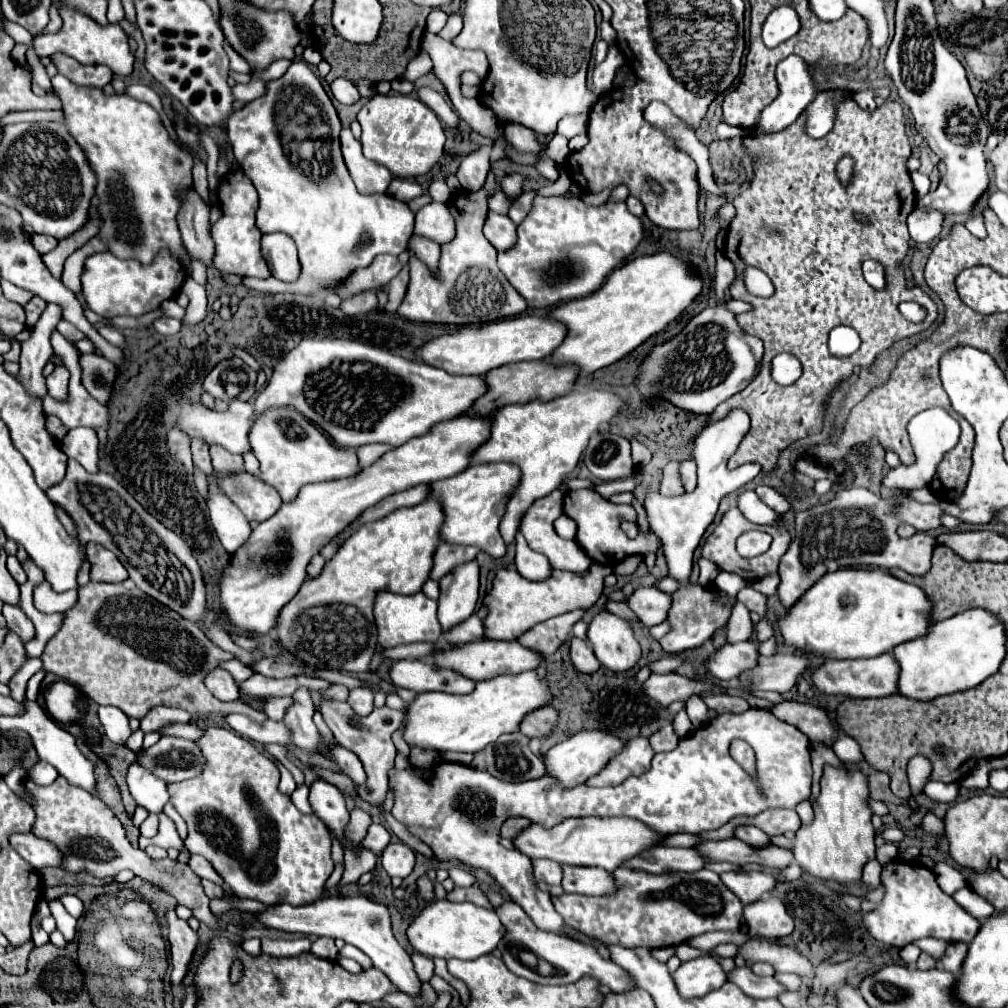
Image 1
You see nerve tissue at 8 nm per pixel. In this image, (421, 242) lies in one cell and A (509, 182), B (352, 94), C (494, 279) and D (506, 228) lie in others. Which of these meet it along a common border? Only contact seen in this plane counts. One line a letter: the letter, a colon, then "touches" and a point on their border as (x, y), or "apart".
A: apart
B: apart
C: touches (427, 264)
D: apart

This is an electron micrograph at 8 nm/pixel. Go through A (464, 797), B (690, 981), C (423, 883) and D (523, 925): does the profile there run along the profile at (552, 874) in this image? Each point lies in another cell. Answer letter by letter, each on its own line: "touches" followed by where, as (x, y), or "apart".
A: touches (533, 872)
B: apart
C: apart
D: apart

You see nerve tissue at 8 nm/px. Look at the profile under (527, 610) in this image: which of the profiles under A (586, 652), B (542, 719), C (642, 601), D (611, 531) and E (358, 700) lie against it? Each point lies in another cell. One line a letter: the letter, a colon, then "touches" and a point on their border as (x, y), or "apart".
A: apart
B: apart
C: apart
D: touches (601, 564)
E: apart

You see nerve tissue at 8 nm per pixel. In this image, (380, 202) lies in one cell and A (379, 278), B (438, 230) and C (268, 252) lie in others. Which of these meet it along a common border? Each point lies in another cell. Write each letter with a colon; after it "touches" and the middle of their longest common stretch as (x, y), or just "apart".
A: touches (362, 267)
B: touches (414, 223)
C: touches (293, 241)

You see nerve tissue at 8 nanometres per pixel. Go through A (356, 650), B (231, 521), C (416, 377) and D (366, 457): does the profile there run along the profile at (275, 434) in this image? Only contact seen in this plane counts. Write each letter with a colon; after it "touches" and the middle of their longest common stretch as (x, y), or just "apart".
A: apart
B: apart
C: touches (310, 422)
D: touches (357, 459)

